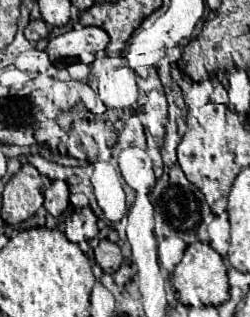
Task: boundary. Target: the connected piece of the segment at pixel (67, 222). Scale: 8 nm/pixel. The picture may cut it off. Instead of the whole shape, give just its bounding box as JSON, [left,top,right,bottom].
[64,207,98,243]

